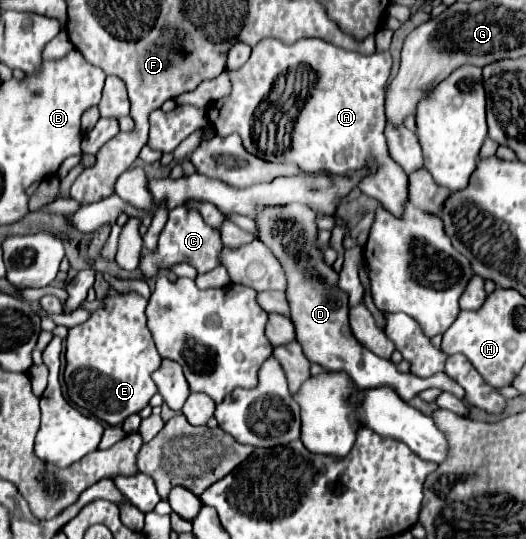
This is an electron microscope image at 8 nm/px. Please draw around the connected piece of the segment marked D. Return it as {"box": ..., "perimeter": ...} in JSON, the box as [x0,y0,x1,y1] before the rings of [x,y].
{"box":[259,204,463,402],"perimeter":[[[289,204],[287,208],[271,208],[271,212],[263,212],[259,216],[259,240],[271,248],[271,252],[281,262],[283,270],[287,272],[287,300],[291,304],[291,320],[295,324],[297,342],[303,346],[305,356],[323,366],[327,372],[345,372],[353,384],[361,390],[389,386],[393,388],[399,398],[409,402],[421,390],[438,388],[451,392],[458,398],[463,398],[463,388],[445,373],[435,374],[429,378],[419,378],[415,374],[403,374],[391,360],[379,358],[365,346],[357,342],[349,328],[349,306],[347,294],[337,290],[337,272],[323,262],[323,254],[315,244],[317,226],[315,226],[315,212],[303,204]]]}

